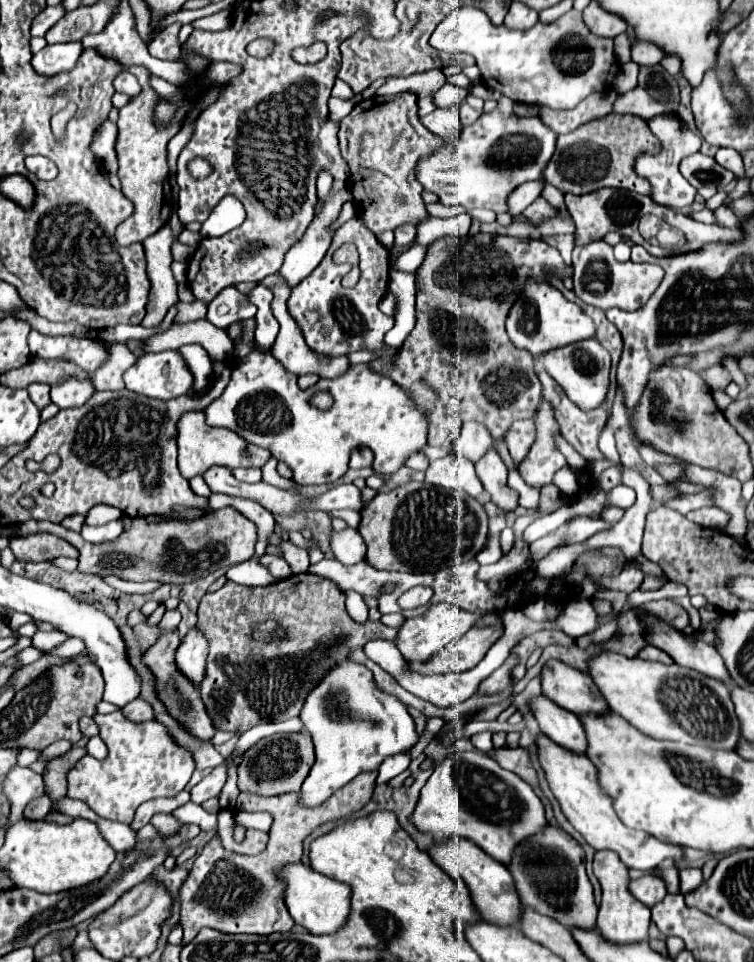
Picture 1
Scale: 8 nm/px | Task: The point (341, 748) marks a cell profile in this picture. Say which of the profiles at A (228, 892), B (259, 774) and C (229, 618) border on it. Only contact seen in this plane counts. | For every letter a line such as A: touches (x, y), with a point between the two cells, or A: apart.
A: touches (334, 792)
B: touches (314, 755)
C: touches (319, 682)

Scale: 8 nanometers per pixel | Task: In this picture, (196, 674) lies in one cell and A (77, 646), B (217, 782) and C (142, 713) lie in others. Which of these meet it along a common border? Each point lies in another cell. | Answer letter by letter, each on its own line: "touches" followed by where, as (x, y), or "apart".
A: apart
B: apart
C: apart

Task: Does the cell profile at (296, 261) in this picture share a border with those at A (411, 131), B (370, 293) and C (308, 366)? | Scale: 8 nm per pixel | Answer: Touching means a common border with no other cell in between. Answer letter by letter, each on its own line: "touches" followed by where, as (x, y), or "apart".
A: touches (352, 193)
B: touches (318, 264)
C: touches (284, 280)

